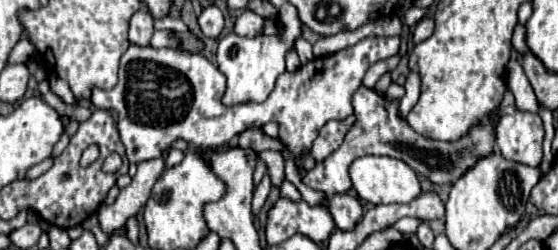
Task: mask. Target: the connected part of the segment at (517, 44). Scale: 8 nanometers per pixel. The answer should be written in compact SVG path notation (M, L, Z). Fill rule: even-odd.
M518 25L518 27L514 29L512 47L518 51L518 55L526 55L526 53L528 53L528 47L526 47L526 41L524 41L524 25Z

